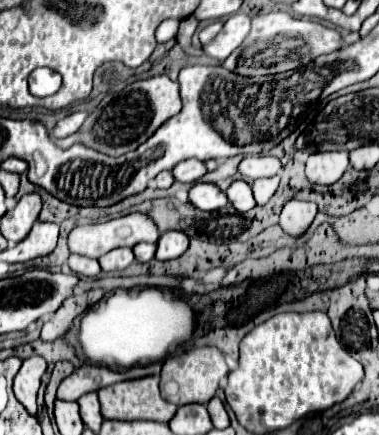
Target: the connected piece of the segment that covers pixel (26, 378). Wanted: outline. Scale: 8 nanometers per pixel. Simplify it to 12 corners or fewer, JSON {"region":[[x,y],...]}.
{"region":[[23,360],[13,394],[29,414],[37,414],[37,390],[47,362]]}

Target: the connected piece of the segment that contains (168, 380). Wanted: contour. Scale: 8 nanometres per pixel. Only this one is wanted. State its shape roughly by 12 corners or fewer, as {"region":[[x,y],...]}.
{"region":[[191,348],[163,362],[171,404],[207,404],[227,378],[223,352]]}

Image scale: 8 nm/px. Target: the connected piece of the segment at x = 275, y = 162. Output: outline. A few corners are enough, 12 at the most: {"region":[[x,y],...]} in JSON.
{"region":[[245,156],[239,172],[247,180],[279,174],[273,156]]}

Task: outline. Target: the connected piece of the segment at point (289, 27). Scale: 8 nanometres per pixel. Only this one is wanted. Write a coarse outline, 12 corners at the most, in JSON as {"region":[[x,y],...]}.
{"region":[[285,12],[251,20],[223,62],[243,76],[279,74],[335,52],[343,38]]}

